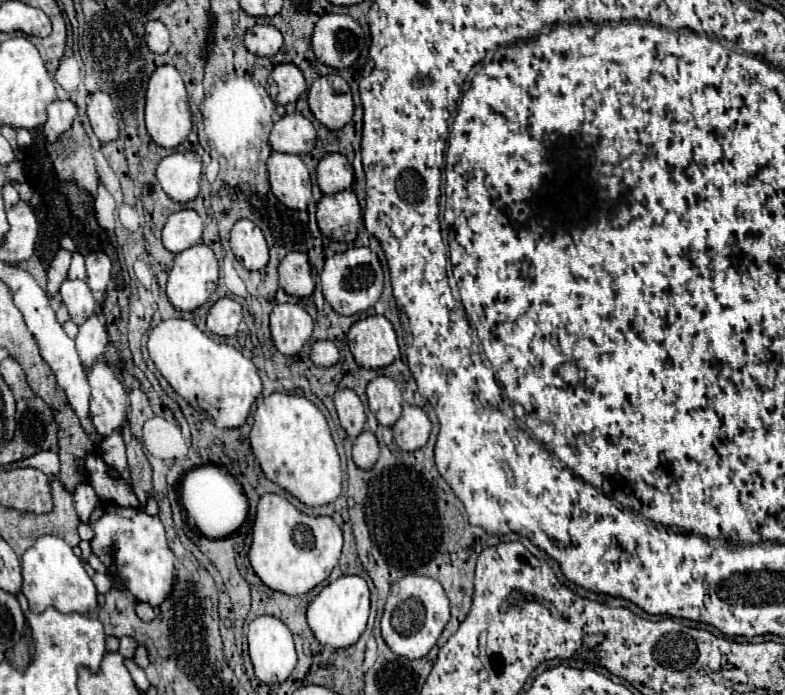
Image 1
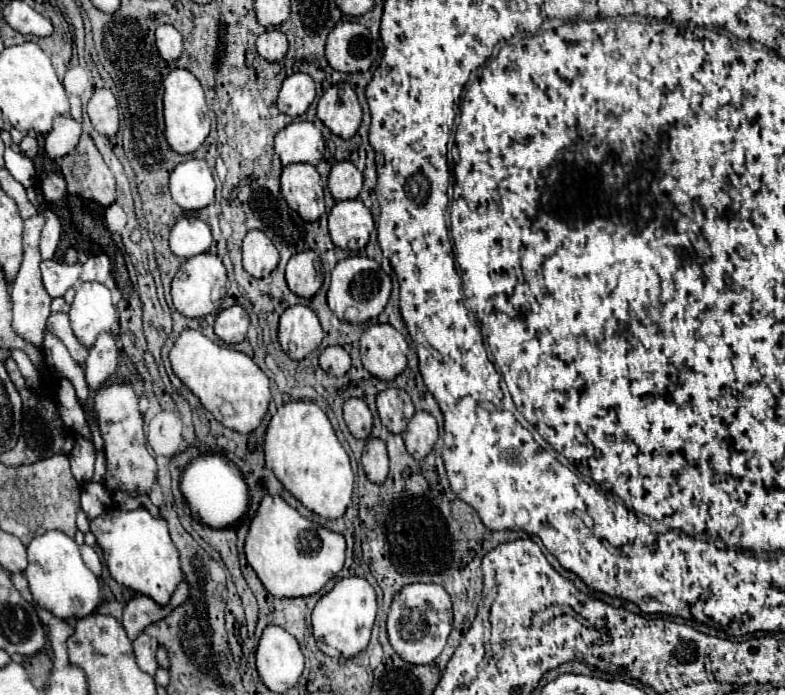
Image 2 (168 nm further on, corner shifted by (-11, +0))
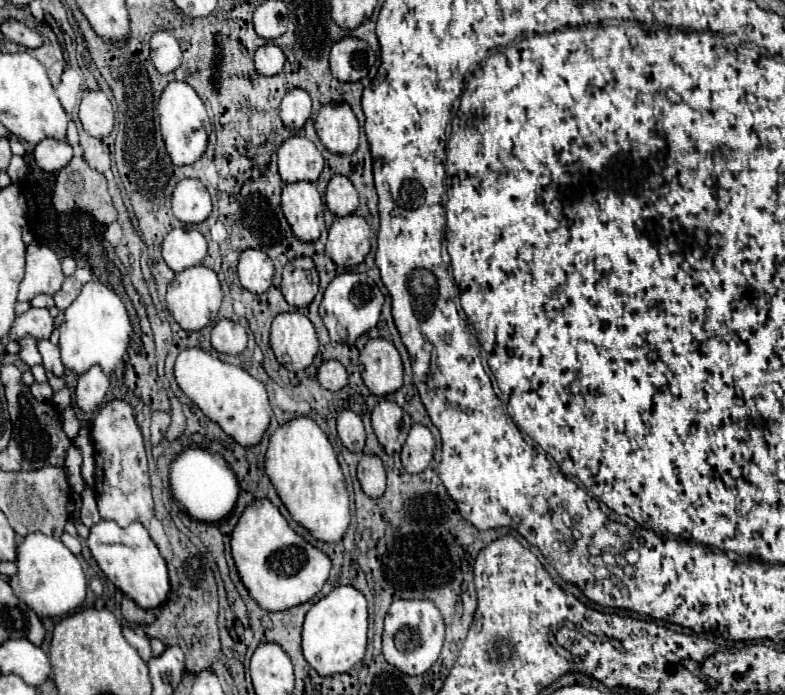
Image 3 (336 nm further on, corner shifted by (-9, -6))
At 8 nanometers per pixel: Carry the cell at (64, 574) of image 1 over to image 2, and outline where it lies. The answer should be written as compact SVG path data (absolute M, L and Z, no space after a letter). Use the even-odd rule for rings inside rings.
M49 530L43 536L33 538L31 546L27 546L29 566L23 572L29 580L29 590L35 602L55 614L57 618L87 618L99 606L99 578L83 564L79 546L73 538L59 530Z

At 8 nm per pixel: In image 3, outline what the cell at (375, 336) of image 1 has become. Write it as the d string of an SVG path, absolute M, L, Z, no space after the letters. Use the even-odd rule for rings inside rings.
M373 338L361 350L363 382L375 396L393 394L403 386L403 364L397 348L385 338Z

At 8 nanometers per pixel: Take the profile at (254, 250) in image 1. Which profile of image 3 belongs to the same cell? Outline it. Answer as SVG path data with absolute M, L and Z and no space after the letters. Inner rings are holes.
M245 250L237 266L239 282L253 294L263 294L273 282L273 262L261 250Z

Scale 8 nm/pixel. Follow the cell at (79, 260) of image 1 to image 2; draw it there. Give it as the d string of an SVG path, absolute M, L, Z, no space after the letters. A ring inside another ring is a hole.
M43 260L41 262L41 274L43 274L43 286L45 290L57 298L63 296L69 288L79 284L83 264L77 262L73 266L65 262L55 262L55 260Z

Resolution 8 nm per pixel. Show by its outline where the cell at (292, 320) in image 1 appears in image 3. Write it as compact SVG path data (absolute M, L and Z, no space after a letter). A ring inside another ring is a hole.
M299 312L275 316L271 324L271 348L287 370L305 370L319 348L311 320Z

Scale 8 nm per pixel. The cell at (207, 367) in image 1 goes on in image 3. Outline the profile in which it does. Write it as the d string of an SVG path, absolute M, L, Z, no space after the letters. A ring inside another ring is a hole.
M189 348L177 356L175 378L183 394L191 398L209 420L217 422L223 428L223 432L227 432L237 444L255 446L261 442L273 412L265 386L259 380L255 380L249 372L245 372L239 366L221 362L209 352Z

